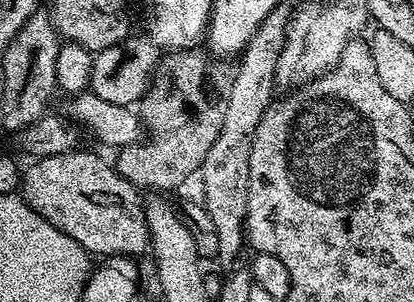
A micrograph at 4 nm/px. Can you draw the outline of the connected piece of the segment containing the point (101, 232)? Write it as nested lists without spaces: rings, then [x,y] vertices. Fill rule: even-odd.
[[[74,149],[63,154],[52,154],[49,160],[47,160],[47,167],[49,167],[49,179],[45,175],[41,175],[37,179],[35,172],[28,172],[26,170],[23,175],[23,198],[25,202],[28,203],[30,207],[40,208],[42,212],[47,213],[47,218],[51,225],[54,225],[60,232],[66,233],[72,240],[77,241],[80,247],[85,249],[91,255],[137,255],[141,252],[145,253],[148,250],[149,231],[146,228],[144,204],[142,199],[140,200],[138,197],[138,195],[140,195],[138,188],[130,185],[129,181],[118,174],[116,168],[110,162],[108,164],[97,154],[81,150],[82,149]]]

